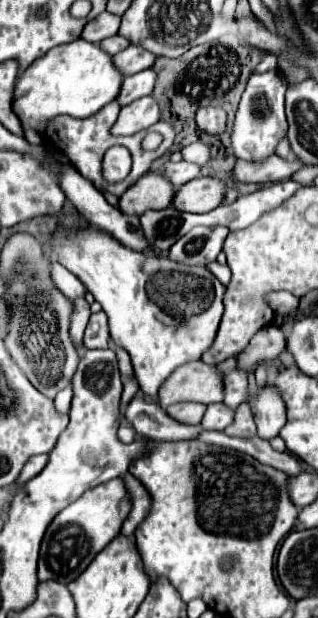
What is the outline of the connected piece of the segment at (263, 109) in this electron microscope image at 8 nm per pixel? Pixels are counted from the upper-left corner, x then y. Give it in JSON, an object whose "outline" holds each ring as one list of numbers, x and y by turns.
{"outline":[[267,71,267,73,253,73,247,89,241,97,233,131,231,131,231,145,233,155,237,159,245,159,251,163,261,163,267,157,275,155,279,141,287,135,287,119,285,119,285,77,281,71]]}

